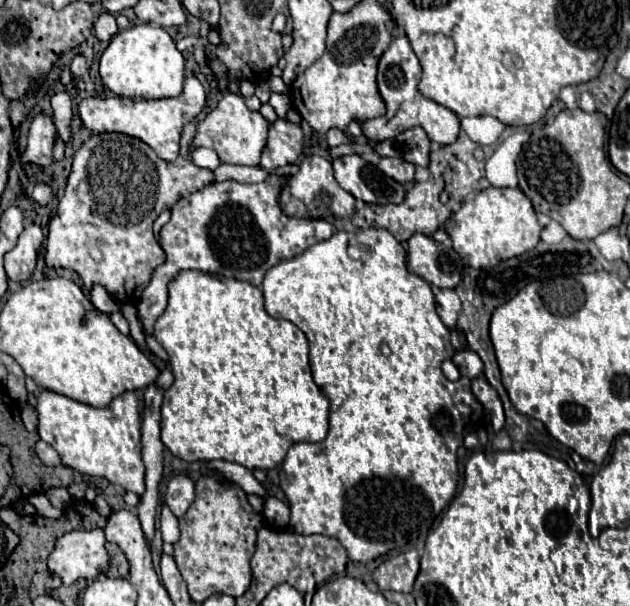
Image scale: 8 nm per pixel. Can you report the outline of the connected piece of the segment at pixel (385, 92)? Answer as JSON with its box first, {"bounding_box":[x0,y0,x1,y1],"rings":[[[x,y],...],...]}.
{"bounding_box":[358,37,460,145],"rings":[[[396,37],[388,51],[380,57],[380,65],[378,65],[378,89],[380,89],[380,95],[386,105],[385,115],[376,117],[376,119],[368,119],[368,121],[358,121],[360,127],[362,127],[362,133],[364,137],[368,139],[370,145],[376,145],[384,139],[394,139],[396,135],[414,127],[414,125],[420,125],[432,143],[438,143],[438,145],[450,145],[458,139],[458,133],[460,133],[460,119],[454,111],[438,105],[436,101],[432,99],[426,99],[420,91],[418,91],[418,81],[420,81],[420,75],[422,75],[422,67],[420,67],[420,61],[418,57],[414,55],[410,43],[406,37]]]}

